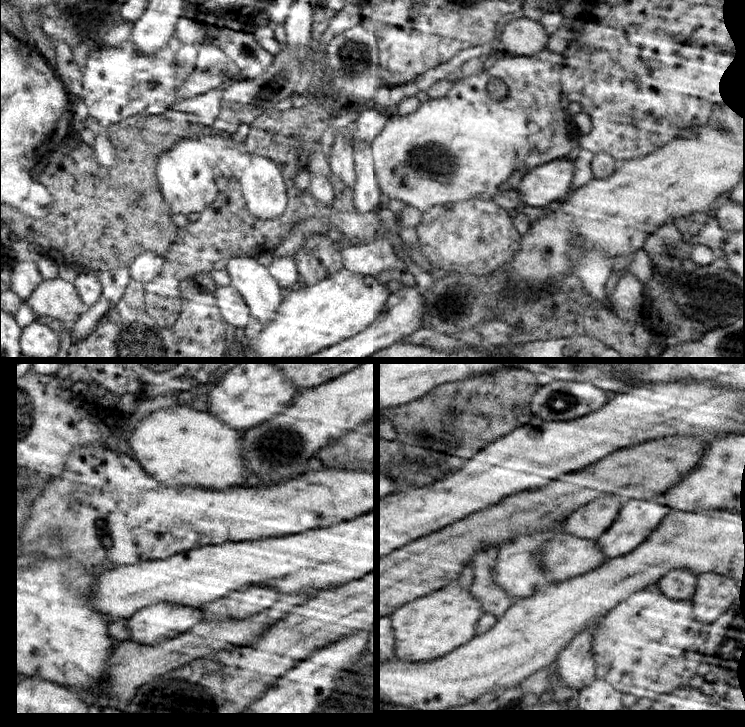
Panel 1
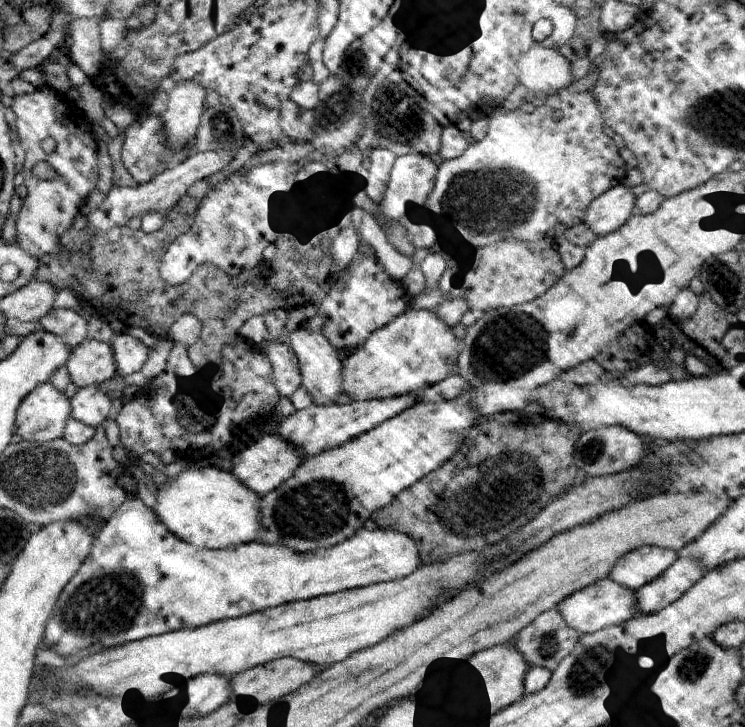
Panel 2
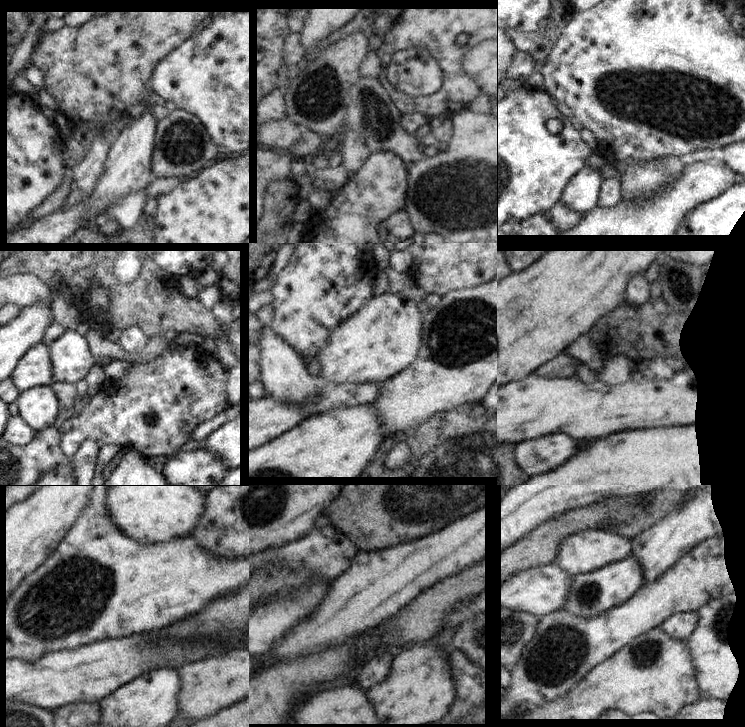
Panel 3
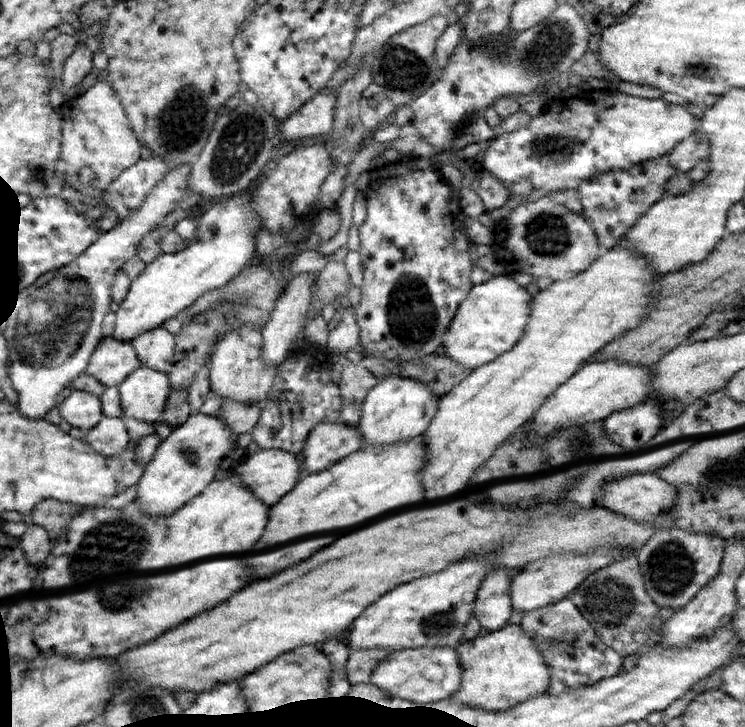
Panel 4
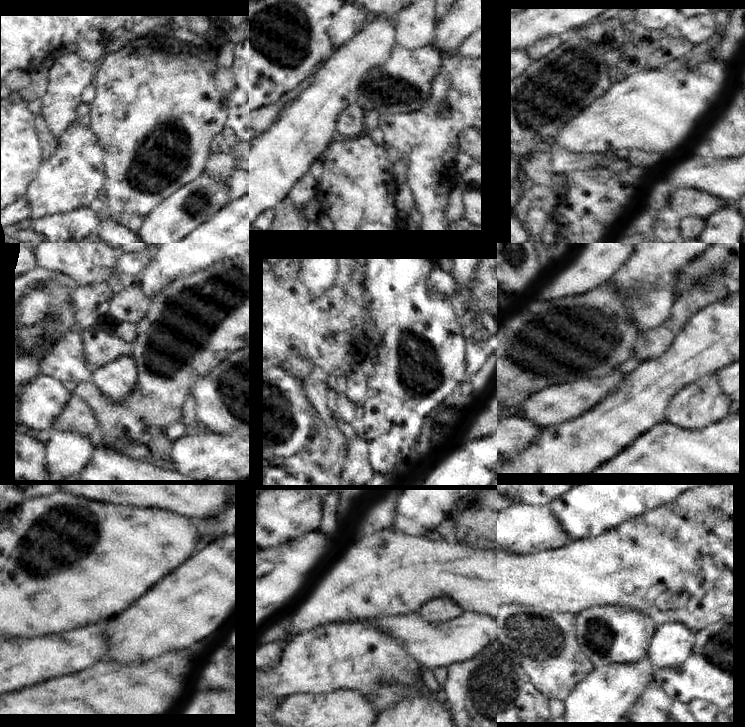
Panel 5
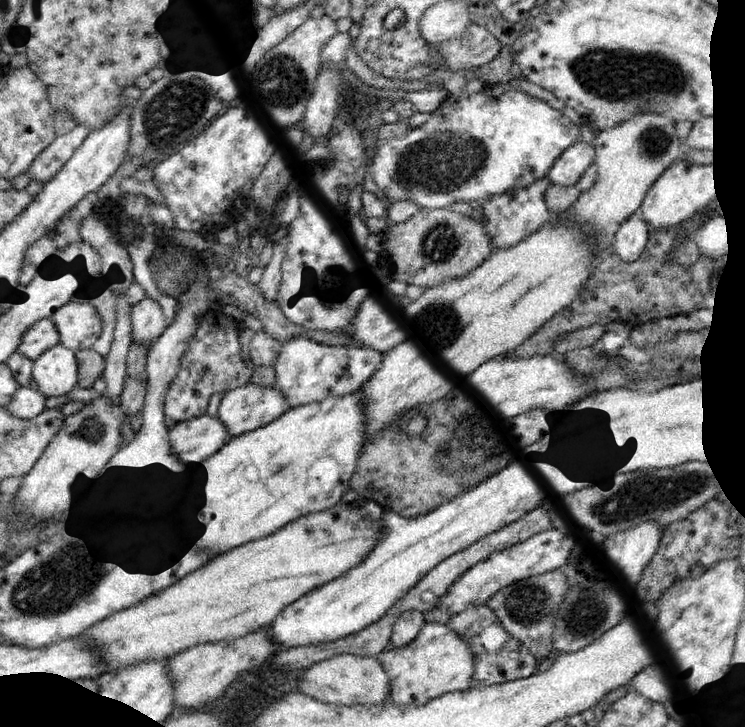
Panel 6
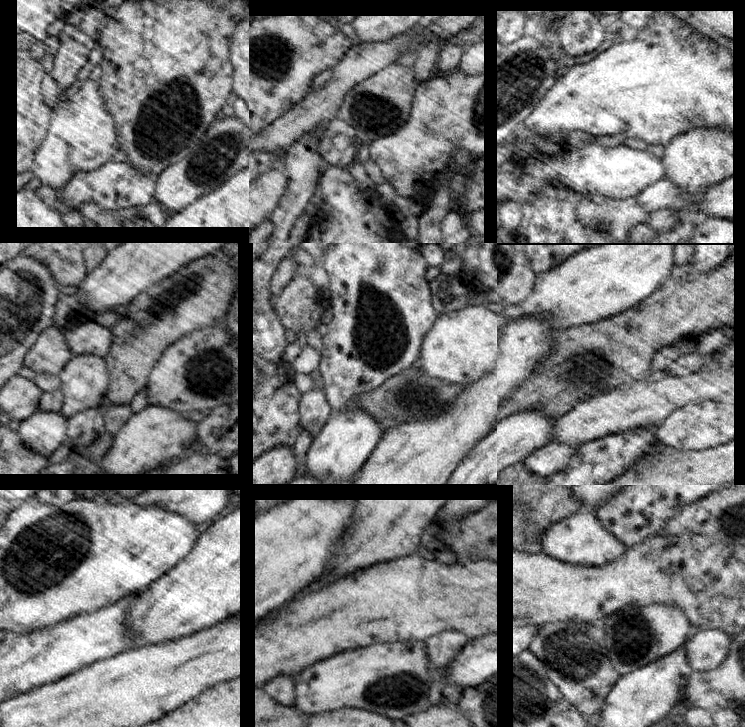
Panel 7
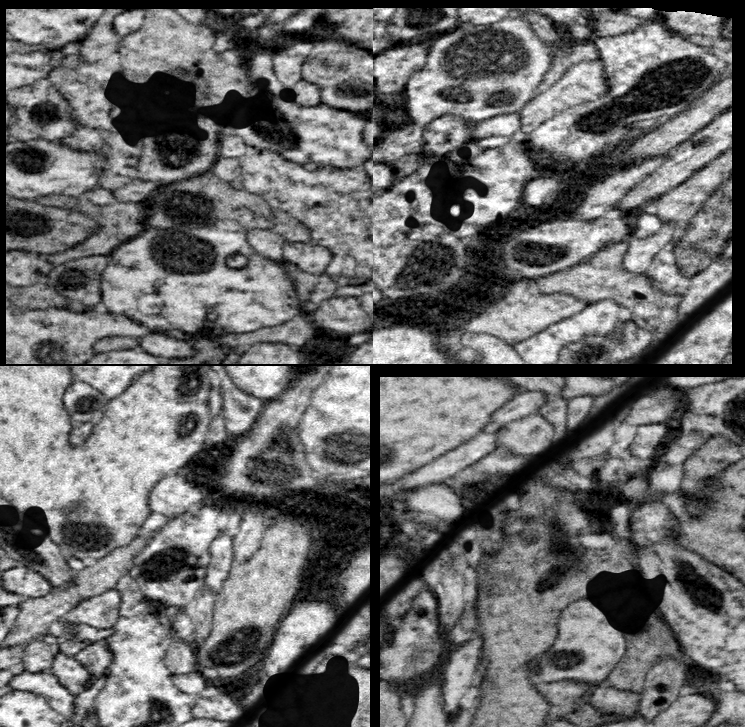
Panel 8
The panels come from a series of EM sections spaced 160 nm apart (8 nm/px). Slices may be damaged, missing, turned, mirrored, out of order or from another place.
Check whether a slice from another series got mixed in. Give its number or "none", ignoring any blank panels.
8

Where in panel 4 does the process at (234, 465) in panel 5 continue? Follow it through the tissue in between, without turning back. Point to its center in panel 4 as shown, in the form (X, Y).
(185, 465)

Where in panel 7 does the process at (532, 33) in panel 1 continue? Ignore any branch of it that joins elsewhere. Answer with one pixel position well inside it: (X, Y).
(479, 59)

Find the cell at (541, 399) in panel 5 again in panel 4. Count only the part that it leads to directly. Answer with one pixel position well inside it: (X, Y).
(692, 372)

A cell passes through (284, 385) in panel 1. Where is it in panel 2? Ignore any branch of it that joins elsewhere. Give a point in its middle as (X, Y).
(264, 467)

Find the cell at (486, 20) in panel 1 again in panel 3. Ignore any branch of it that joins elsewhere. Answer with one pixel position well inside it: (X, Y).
(435, 23)

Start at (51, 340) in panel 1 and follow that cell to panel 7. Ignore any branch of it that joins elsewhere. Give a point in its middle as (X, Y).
(85, 380)

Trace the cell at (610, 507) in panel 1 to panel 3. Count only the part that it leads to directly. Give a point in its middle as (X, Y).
(587, 551)

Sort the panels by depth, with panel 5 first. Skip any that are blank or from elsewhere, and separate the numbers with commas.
5, 7, 4, 6, 3, 2, 1

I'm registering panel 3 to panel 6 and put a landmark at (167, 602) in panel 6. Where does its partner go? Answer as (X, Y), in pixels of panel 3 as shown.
(162, 629)

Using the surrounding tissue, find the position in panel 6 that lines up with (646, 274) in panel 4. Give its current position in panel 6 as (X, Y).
(535, 281)

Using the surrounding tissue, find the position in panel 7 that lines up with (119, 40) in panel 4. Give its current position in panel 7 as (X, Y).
(109, 37)

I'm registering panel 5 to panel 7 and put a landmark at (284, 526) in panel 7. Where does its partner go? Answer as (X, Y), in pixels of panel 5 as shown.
(311, 538)

